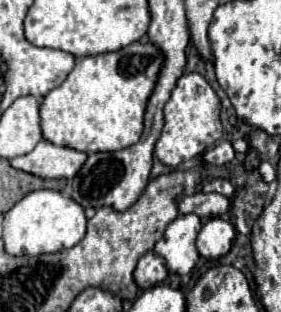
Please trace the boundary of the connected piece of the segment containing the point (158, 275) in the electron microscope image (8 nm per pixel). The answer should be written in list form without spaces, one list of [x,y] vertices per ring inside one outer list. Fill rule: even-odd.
[[[146,253],[134,269],[134,281],[140,291],[144,291],[156,283],[162,283],[166,277],[168,277],[168,271],[166,271],[164,261],[160,257],[156,257],[154,253]]]

